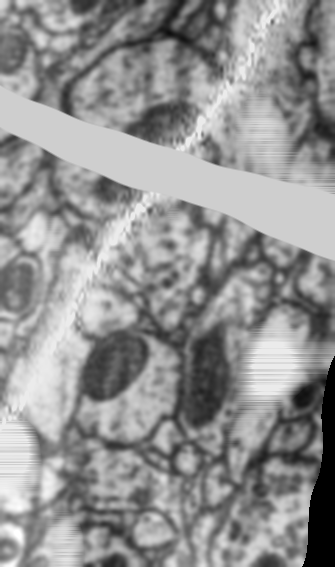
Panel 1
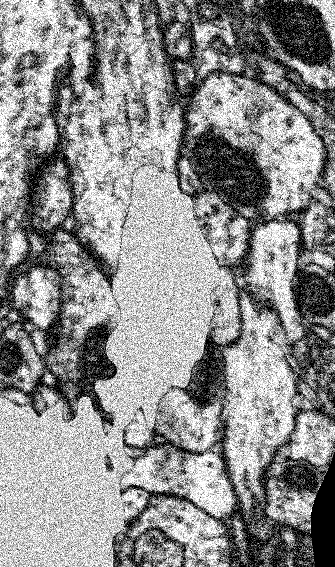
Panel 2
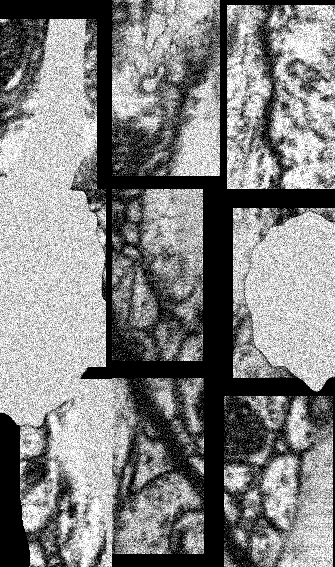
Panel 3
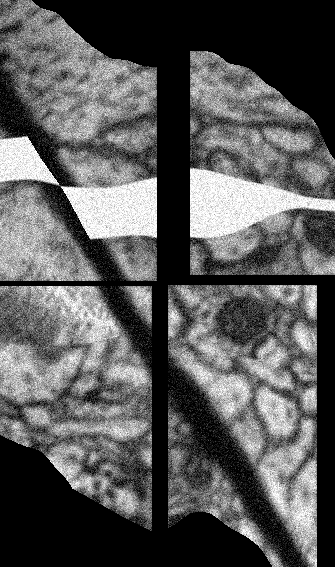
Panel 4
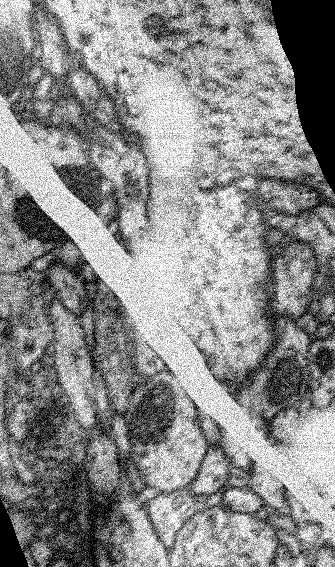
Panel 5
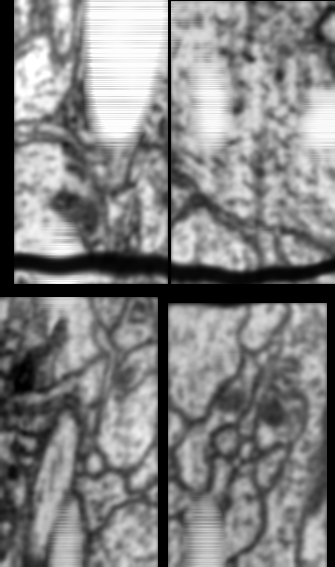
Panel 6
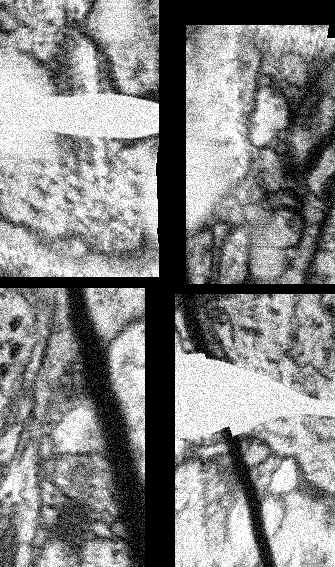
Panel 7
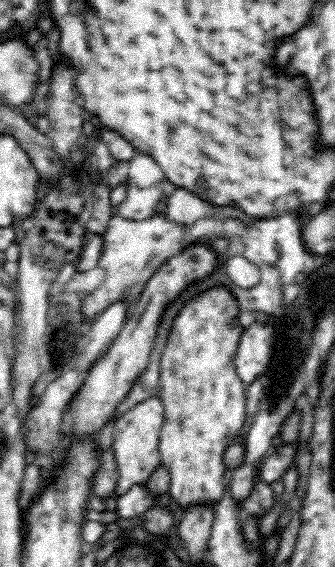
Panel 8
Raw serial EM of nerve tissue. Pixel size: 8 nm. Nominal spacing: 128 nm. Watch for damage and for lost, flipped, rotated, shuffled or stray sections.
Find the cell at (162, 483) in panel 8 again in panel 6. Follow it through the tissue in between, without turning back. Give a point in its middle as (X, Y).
(173, 429)

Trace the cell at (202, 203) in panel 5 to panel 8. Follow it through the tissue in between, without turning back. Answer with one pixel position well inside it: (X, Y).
(204, 401)

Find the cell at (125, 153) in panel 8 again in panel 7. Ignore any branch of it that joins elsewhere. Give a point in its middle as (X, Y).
(252, 456)

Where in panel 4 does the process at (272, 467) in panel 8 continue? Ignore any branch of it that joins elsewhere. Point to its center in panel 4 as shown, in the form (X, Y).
(323, 242)

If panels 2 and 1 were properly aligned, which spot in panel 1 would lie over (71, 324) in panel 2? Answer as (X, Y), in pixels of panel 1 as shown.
(239, 363)

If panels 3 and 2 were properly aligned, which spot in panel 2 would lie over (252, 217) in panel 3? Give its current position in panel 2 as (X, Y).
(99, 187)

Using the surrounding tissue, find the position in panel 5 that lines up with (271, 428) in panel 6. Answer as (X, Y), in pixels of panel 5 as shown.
(325, 393)

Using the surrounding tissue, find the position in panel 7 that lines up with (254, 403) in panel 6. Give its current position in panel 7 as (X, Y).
(259, 186)

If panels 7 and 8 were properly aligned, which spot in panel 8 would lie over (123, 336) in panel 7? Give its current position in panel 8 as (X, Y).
(168, 302)

